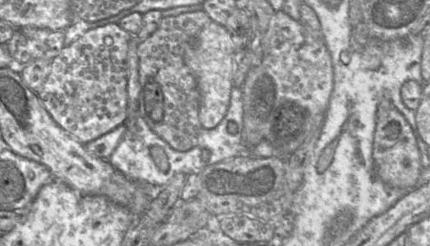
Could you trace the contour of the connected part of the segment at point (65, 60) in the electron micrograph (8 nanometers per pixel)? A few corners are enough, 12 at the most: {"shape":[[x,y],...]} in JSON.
{"shape":[[109,23],[52,60],[41,103],[82,144],[128,116],[128,45]]}

